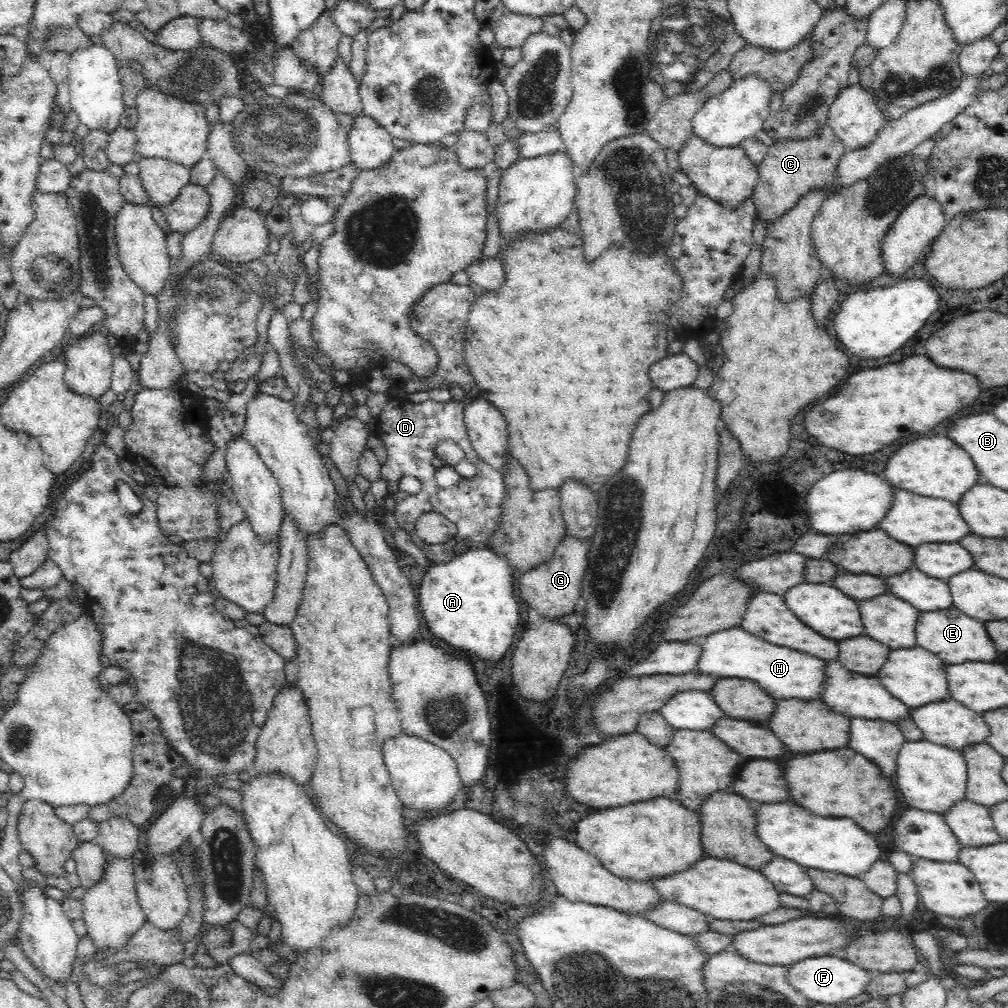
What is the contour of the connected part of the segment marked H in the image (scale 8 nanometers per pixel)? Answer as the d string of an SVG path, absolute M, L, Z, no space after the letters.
M740 626L713 632L703 637L696 637L694 641L701 648L695 666L695 670L700 675L715 679L752 680L774 699L820 699L820 690L822 690L822 682L824 682L824 661L816 658L816 656L770 644L748 634Z

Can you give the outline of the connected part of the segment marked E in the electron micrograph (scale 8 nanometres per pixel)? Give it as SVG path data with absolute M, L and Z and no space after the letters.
M954 605L934 612L920 612L916 620L916 644L932 652L945 664L967 662L996 662L996 647L986 631L983 621L964 614Z

